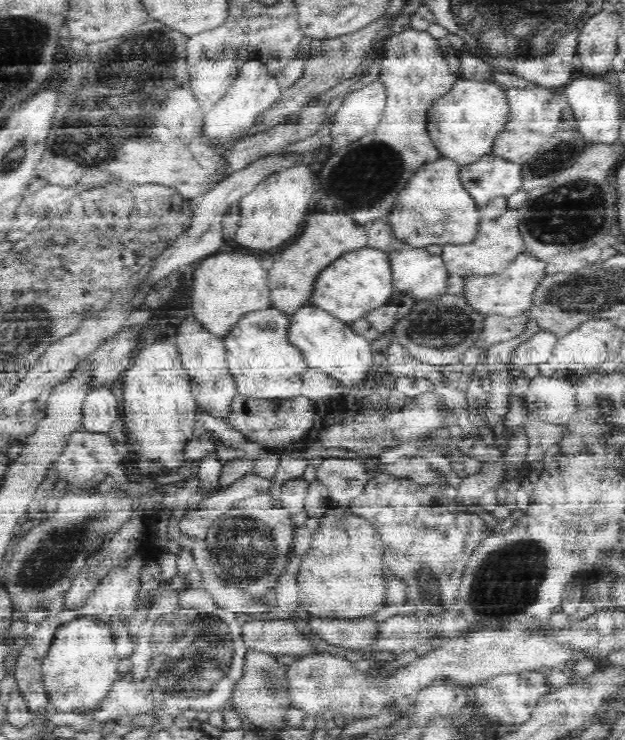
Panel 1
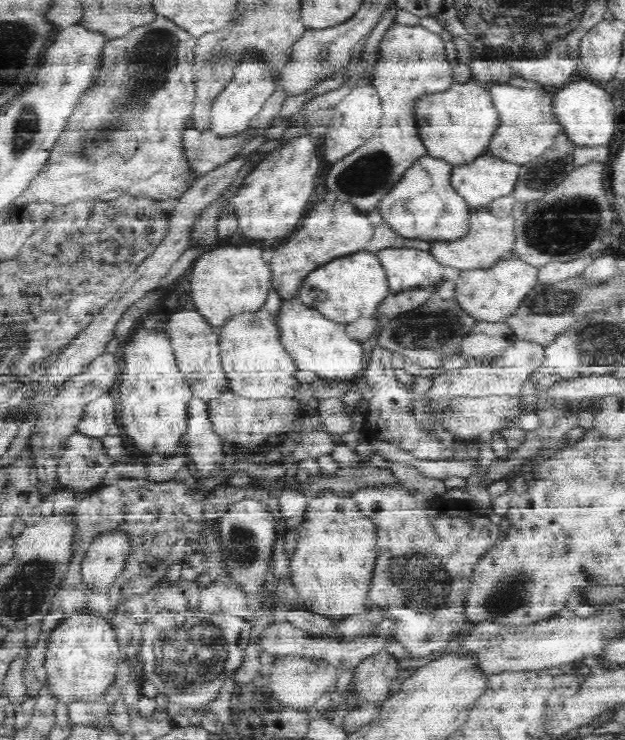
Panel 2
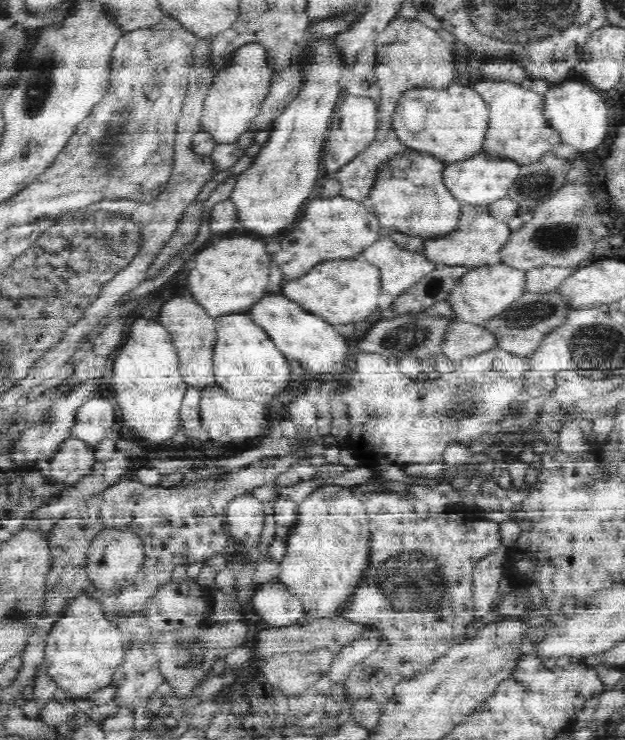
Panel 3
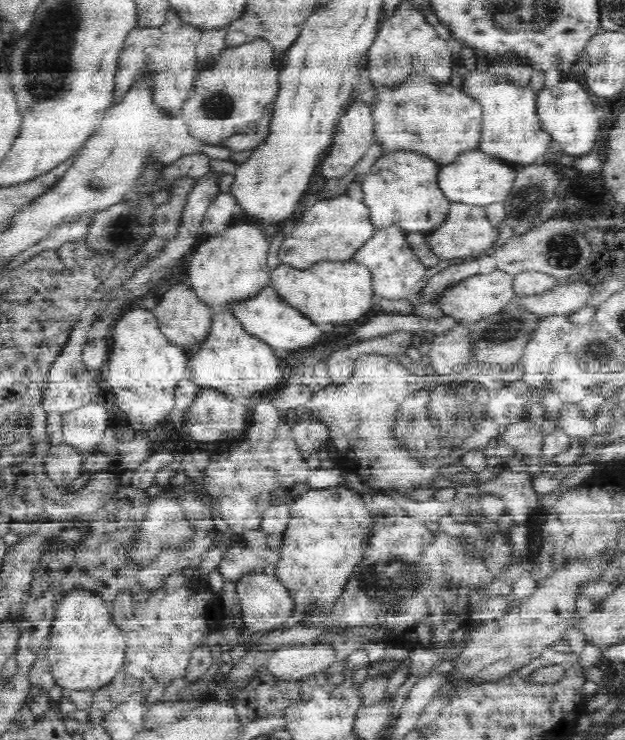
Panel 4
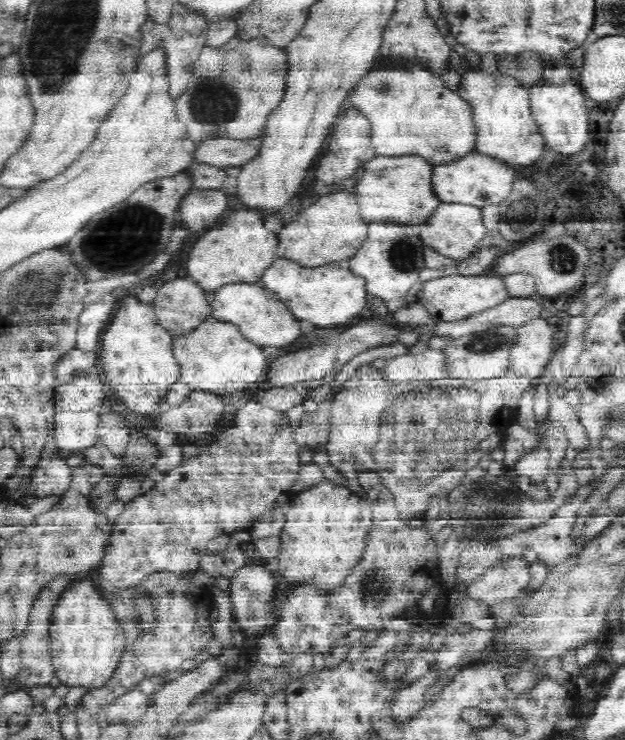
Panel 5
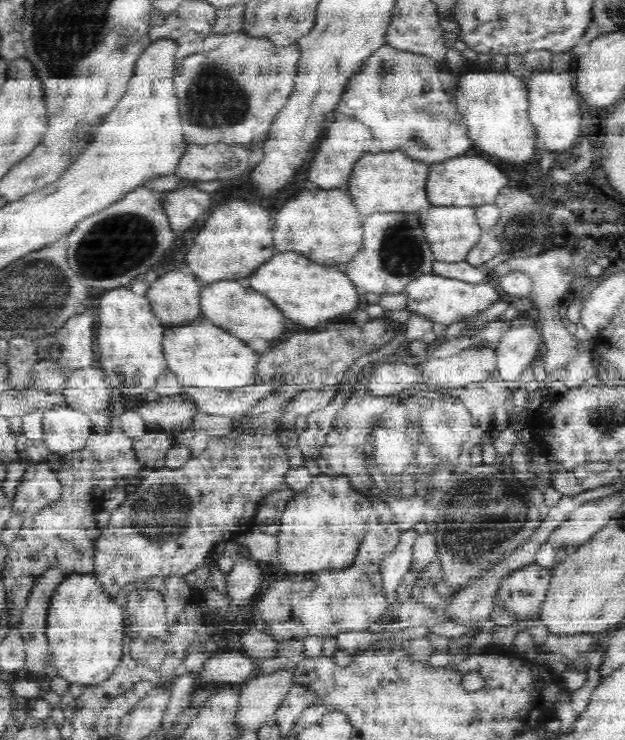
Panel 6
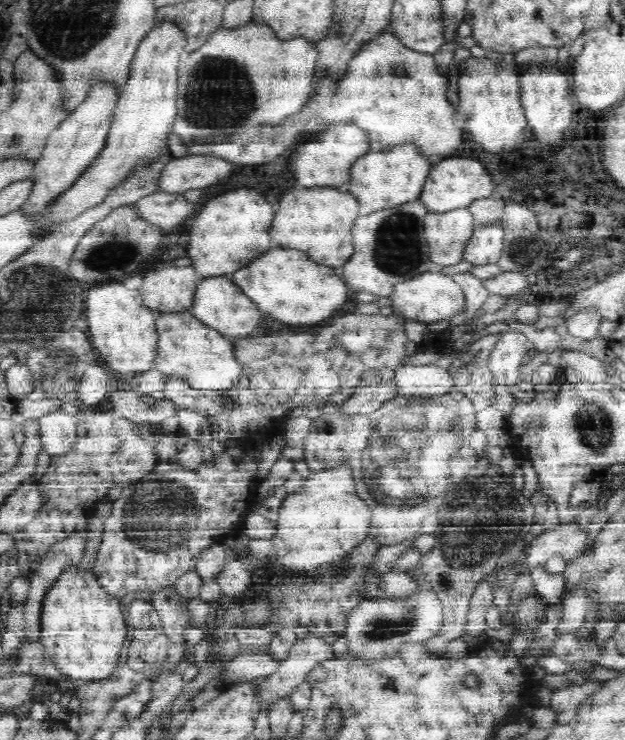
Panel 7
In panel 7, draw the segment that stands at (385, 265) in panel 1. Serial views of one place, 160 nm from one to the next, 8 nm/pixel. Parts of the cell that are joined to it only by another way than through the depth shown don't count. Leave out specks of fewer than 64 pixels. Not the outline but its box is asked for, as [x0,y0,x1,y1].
[231,246,351,324]

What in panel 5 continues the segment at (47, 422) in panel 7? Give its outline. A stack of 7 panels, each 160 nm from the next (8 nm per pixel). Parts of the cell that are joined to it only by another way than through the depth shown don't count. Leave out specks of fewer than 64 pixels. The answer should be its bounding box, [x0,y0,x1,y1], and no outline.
[54,410,98,453]

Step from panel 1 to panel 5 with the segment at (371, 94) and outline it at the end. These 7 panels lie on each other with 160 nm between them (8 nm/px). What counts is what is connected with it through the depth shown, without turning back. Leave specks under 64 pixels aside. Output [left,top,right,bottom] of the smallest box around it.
[316,108,376,186]

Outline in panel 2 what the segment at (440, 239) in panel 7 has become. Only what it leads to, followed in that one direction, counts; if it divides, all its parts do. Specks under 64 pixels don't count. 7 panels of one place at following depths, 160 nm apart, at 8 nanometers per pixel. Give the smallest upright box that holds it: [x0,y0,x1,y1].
[430,209,515,272]

